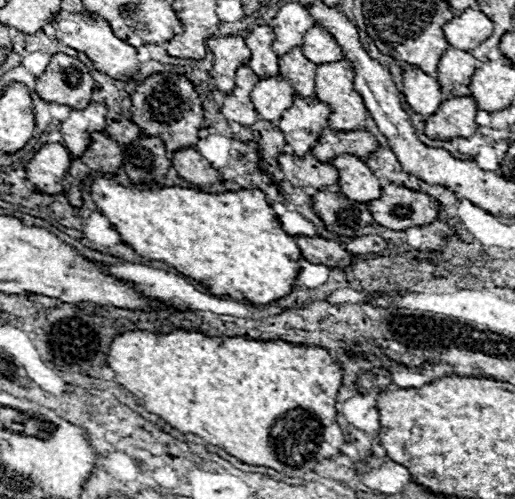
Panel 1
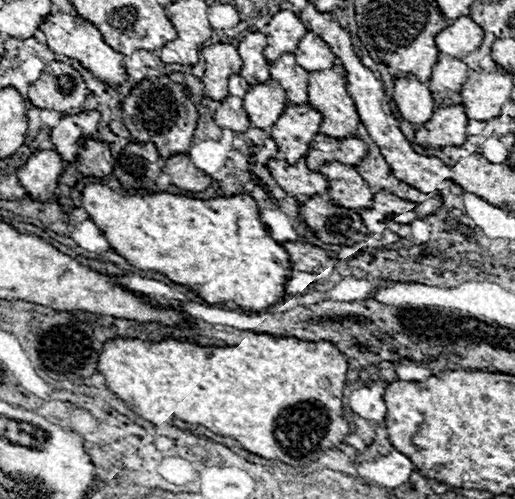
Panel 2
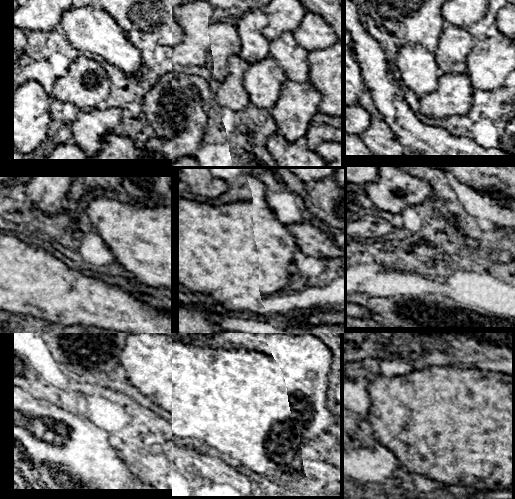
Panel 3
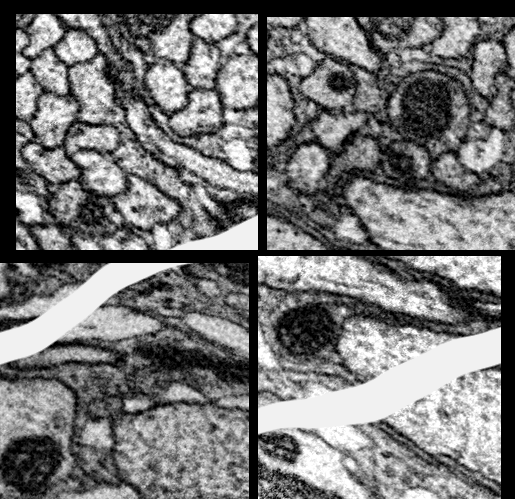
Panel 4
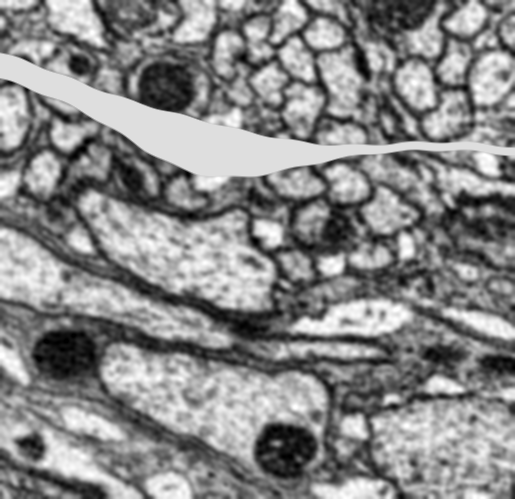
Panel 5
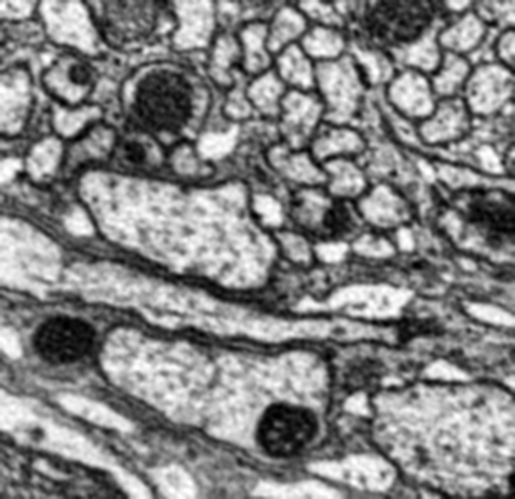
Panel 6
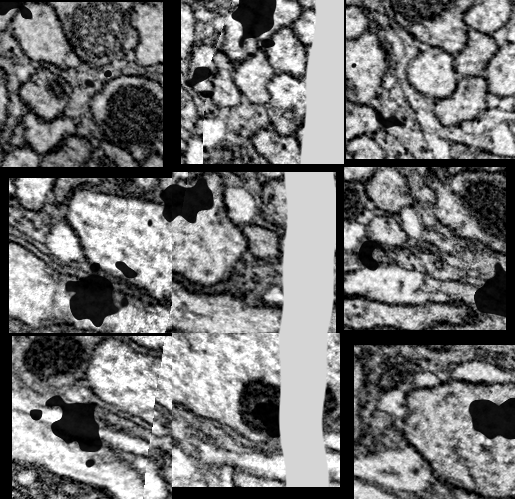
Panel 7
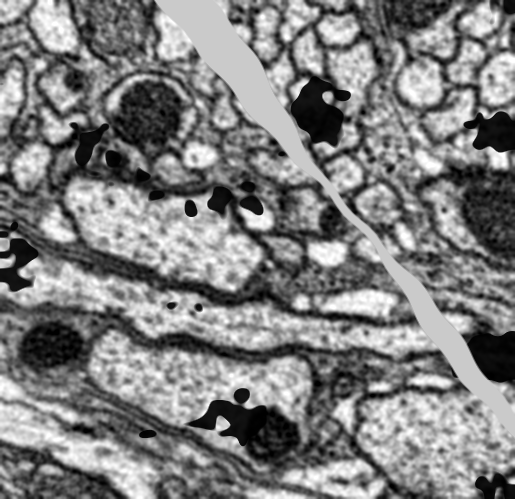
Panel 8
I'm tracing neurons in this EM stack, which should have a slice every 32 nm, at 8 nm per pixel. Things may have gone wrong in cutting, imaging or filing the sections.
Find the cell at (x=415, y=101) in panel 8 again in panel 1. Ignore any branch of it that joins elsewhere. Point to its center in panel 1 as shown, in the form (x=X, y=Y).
(x=422, y=92)

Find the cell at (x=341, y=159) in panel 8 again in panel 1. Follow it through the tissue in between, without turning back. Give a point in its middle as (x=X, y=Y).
(x=355, y=179)

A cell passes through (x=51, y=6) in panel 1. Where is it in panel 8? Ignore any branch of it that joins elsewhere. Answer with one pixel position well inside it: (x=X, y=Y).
(x=8, y=7)

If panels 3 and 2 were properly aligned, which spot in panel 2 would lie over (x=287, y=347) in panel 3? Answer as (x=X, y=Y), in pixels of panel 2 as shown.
(x=301, y=356)

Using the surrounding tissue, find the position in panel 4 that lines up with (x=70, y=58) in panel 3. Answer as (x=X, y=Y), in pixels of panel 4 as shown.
(x=315, y=59)

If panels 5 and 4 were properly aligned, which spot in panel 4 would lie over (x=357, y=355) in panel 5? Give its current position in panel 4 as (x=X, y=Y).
(x=99, y=360)

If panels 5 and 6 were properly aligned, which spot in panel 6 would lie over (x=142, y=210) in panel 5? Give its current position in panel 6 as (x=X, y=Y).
(x=147, y=183)

